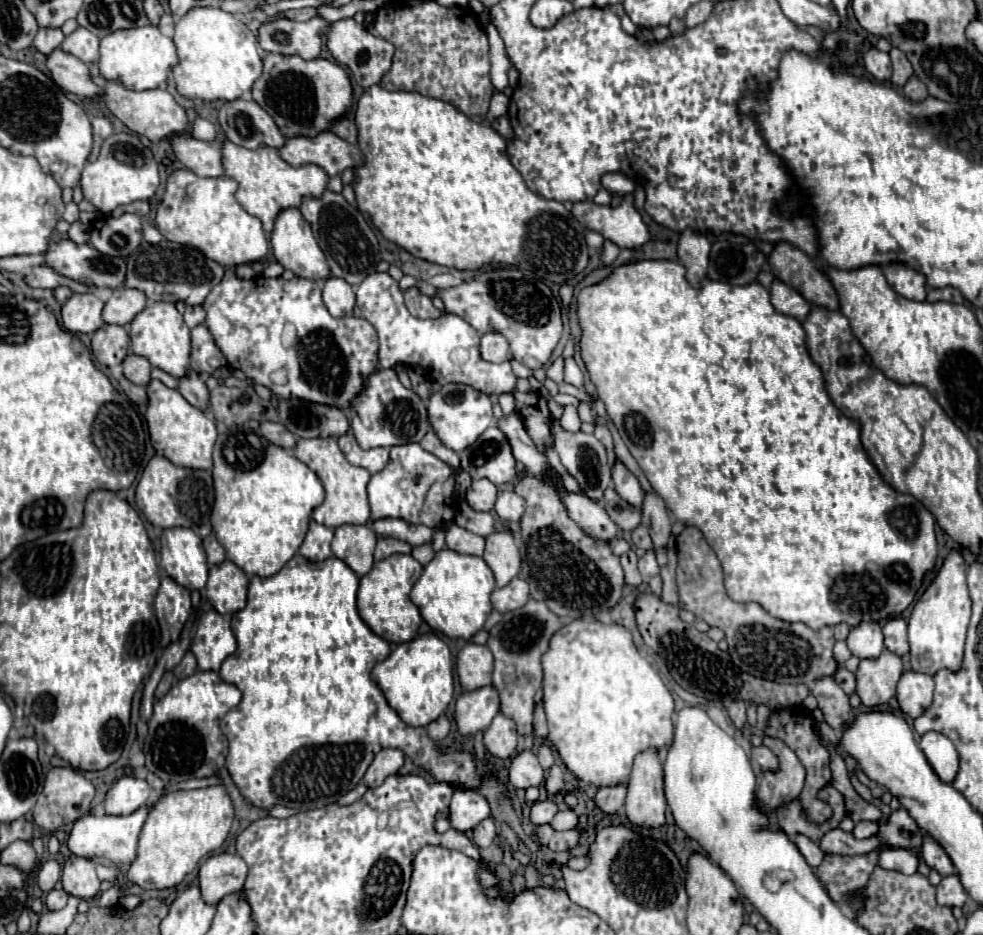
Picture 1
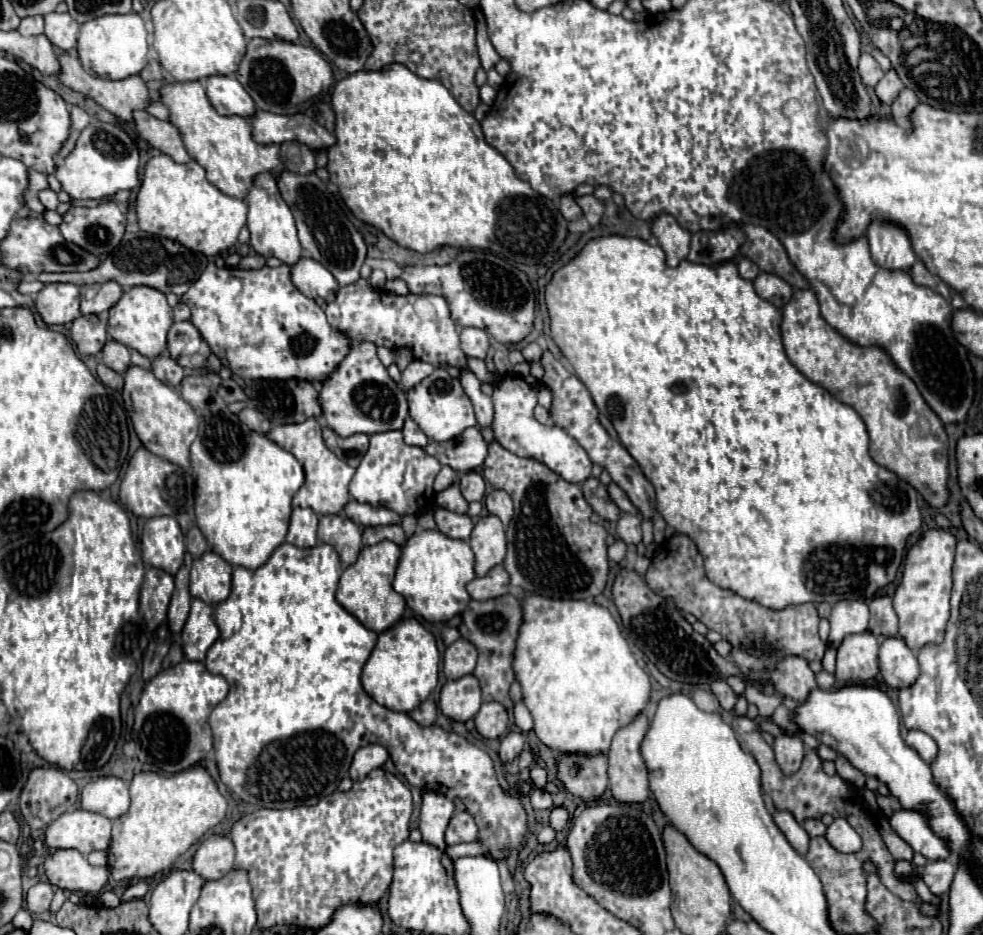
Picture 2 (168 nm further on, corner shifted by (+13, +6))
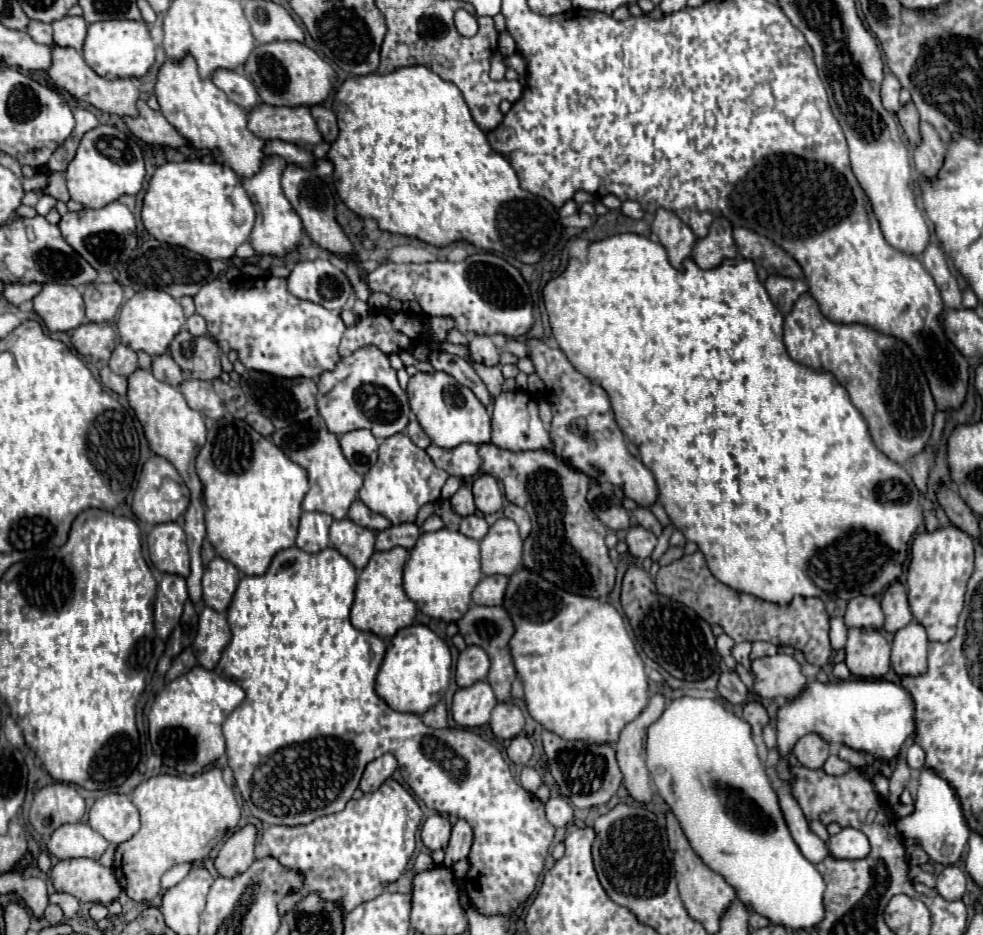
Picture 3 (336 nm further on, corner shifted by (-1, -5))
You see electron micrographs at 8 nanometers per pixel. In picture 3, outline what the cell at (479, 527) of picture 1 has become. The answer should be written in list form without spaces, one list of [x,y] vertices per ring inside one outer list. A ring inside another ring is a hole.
[[[462,485],[462,487],[450,497],[450,503],[452,503],[452,509],[454,509],[458,515],[462,515],[462,517],[476,513],[474,499],[472,499],[472,491],[470,491],[470,487],[466,487],[466,485]]]

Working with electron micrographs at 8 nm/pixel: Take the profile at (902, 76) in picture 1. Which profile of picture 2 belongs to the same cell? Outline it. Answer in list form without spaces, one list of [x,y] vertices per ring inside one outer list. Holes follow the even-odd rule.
[[[890,68],[890,70],[882,76],[882,80],[874,86],[876,96],[878,96],[882,102],[886,102],[886,104],[892,104],[894,96],[898,96],[898,92],[900,92],[902,88],[904,88],[904,84],[902,84],[902,80],[898,78],[898,74],[896,74],[894,68]]]

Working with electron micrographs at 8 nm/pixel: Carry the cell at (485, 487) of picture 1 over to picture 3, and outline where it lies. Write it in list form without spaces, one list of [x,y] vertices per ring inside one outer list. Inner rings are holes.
[[[480,475],[472,483],[474,491],[474,503],[476,509],[482,511],[484,515],[496,513],[502,507],[502,493],[498,487],[498,481],[492,475]]]

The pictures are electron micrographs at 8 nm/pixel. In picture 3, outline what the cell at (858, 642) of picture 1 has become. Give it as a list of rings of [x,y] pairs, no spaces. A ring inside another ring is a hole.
[[[858,595],[848,601],[846,609],[846,625],[848,627],[874,627],[880,629],[884,625],[884,613],[878,597]]]

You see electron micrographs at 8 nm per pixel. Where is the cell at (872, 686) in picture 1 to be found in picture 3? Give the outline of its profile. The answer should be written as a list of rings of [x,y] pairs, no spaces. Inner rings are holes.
[[[848,629],[848,641],[844,645],[844,651],[844,661],[854,677],[880,679],[890,669],[890,643],[876,629]]]

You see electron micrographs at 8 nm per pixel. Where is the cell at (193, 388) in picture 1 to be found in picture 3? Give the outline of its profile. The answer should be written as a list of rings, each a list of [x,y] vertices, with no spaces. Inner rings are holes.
[[[168,353],[152,359],[152,375],[172,387],[178,387],[182,383],[182,371],[176,367],[176,361]]]

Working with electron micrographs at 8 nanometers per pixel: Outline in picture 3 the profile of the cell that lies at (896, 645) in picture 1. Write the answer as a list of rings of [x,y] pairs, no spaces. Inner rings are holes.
[[[900,581],[888,585],[884,589],[880,601],[882,601],[882,611],[886,615],[884,629],[888,633],[898,631],[900,627],[904,627],[904,625],[908,625],[912,621],[912,613],[910,613],[910,607],[908,607],[906,587]]]

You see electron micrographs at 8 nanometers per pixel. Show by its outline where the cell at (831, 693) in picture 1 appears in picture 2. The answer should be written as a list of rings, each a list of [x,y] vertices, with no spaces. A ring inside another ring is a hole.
[[[790,656],[790,660],[784,660],[778,664],[778,668],[774,668],[774,672],[768,672],[766,676],[780,694],[794,698],[800,704],[806,702],[810,692],[818,688],[816,674],[800,656]]]

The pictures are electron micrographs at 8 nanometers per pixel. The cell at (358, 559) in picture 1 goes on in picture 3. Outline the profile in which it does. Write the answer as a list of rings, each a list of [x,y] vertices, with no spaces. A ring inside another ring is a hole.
[[[340,519],[330,527],[330,545],[362,571],[374,553],[374,531],[360,527],[350,519]]]

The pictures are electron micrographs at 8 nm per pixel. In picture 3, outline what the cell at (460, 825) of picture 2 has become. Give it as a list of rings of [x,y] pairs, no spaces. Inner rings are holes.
[[[458,819],[452,825],[452,835],[450,835],[448,847],[444,849],[446,851],[444,865],[452,867],[452,863],[466,859],[470,847],[472,847],[472,827],[468,827],[468,823],[464,823],[464,819]]]

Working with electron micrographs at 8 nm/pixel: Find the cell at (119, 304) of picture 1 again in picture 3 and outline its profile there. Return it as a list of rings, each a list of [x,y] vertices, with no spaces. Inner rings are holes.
[[[88,283],[82,289],[84,305],[86,305],[86,319],[94,323],[112,321],[124,301],[124,291],[120,283]]]

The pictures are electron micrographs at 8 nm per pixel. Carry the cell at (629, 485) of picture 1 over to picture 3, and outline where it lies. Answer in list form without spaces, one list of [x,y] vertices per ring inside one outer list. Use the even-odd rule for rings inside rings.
[[[638,507],[638,509],[634,511],[634,515],[636,515],[638,523],[640,523],[644,529],[648,529],[648,531],[652,531],[656,537],[660,537],[660,533],[662,533],[662,525],[660,525],[658,519],[650,513],[650,509],[646,509],[646,507]]]

